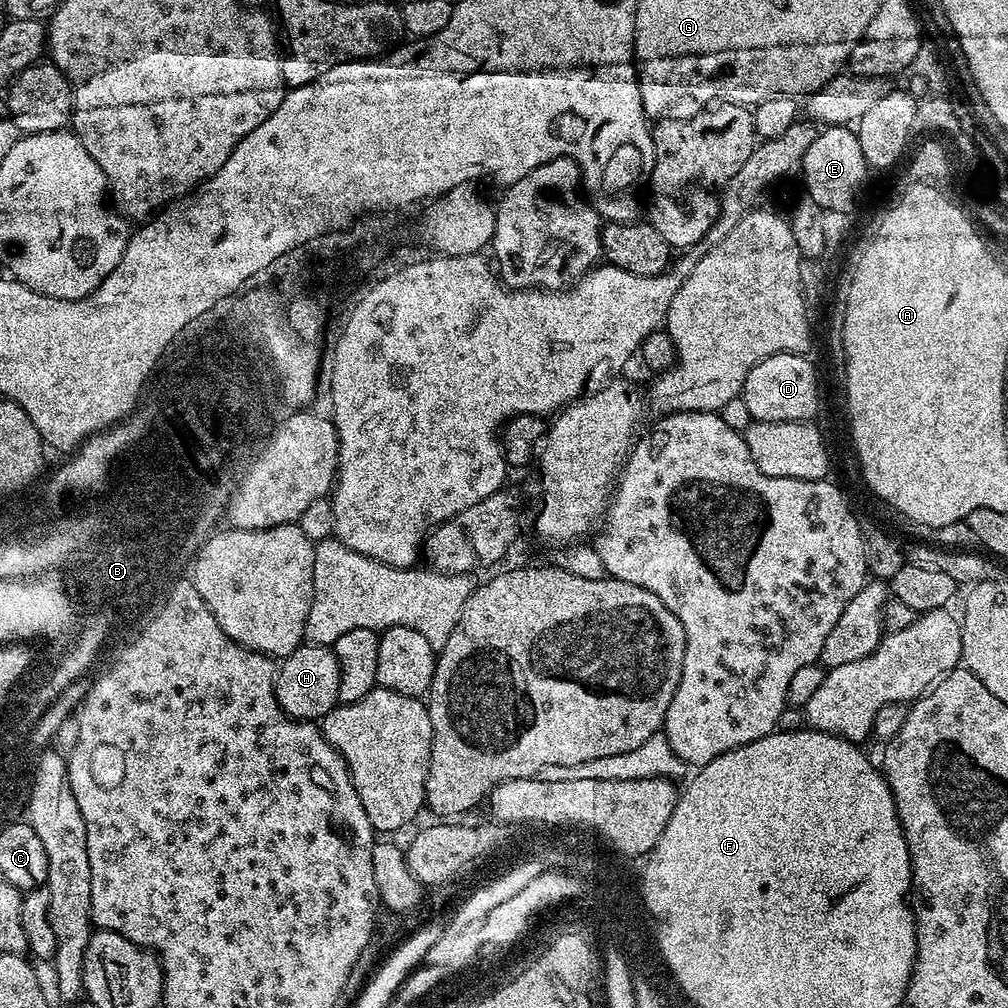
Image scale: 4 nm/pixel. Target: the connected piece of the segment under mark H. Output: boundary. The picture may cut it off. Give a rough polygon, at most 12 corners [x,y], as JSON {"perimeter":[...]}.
{"perimeter":[[299,644],[279,661],[276,701],[323,721],[338,703],[331,647]]}

